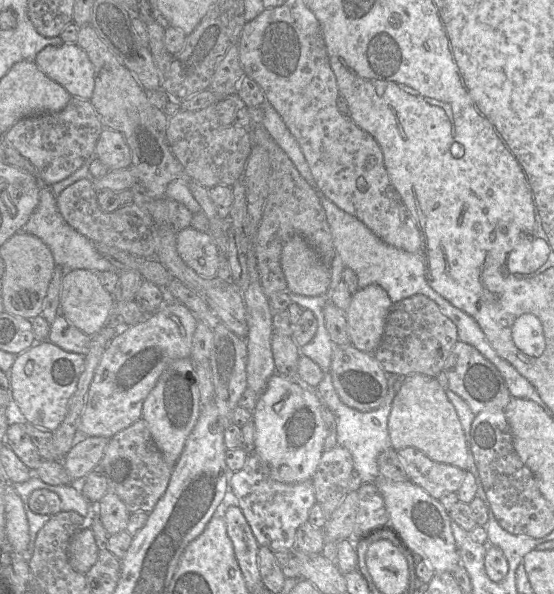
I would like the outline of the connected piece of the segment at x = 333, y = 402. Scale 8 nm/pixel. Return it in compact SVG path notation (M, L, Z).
M330 372L324 374L324 378L316 388L316 392L322 400L323 406L329 408L336 418L337 443L346 448L352 455L353 468L358 471L364 483L374 483L380 477L377 459L380 453L392 447L389 432L388 419L392 409L393 400L396 396L394 390L395 382L404 378L396 374L388 375L388 392L384 402L376 409L369 411L360 411L347 406L340 399L334 388Z

